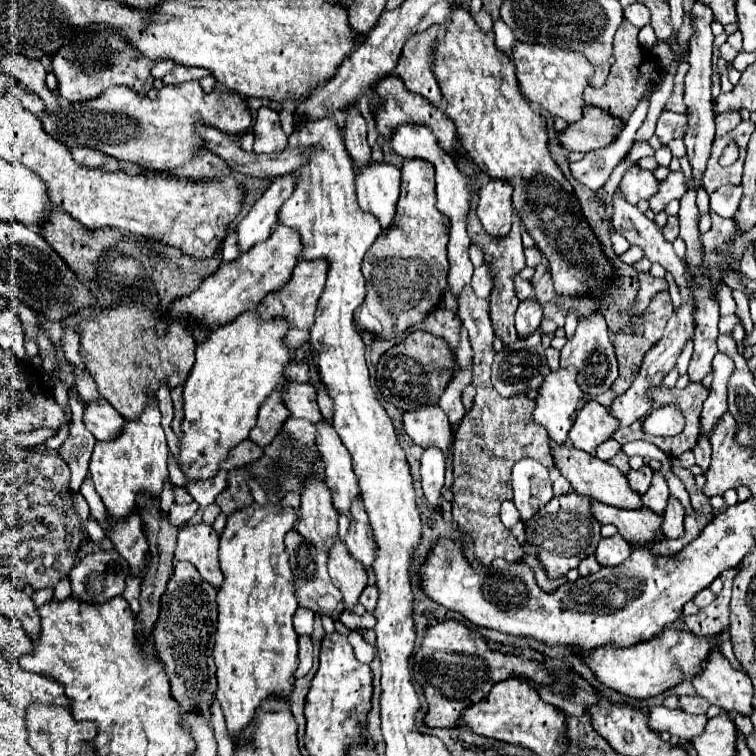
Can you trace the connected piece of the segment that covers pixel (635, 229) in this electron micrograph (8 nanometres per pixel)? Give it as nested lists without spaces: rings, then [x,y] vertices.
[[[614,194],[614,216],[612,216],[612,226],[614,226],[614,230],[616,230],[618,234],[622,234],[630,244],[640,246],[640,248],[646,252],[646,258],[658,262],[664,270],[668,270],[668,272],[674,276],[676,284],[678,284],[678,292],[680,292],[682,302],[690,302],[692,292],[688,290],[690,286],[688,286],[688,280],[686,280],[686,266],[684,266],[684,260],[676,256],[676,252],[674,252],[674,248],[672,248],[672,242],[668,242],[668,240],[664,238],[664,234],[658,230],[658,226],[656,226],[652,220],[648,220],[636,206],[628,204],[626,200],[620,200],[616,194]]]

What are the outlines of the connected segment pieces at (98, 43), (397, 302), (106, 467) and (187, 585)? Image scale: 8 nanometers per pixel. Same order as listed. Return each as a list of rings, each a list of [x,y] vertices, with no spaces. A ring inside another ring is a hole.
[[[98,32],[92,36],[74,36],[70,44],[60,48],[60,52],[52,58],[52,72],[58,78],[60,96],[68,102],[90,100],[92,96],[100,96],[100,92],[108,90],[114,84],[128,86],[140,94],[148,94],[152,88],[150,68],[152,60],[144,60],[136,48],[132,48],[124,38],[116,36],[116,32]]]
[[[404,160],[402,168],[402,182],[400,182],[400,198],[396,206],[396,216],[392,224],[380,234],[378,242],[370,246],[370,250],[364,256],[362,262],[362,274],[366,278],[366,298],[362,306],[358,306],[354,314],[354,322],[374,334],[376,338],[400,338],[404,330],[410,326],[422,322],[438,304],[442,298],[442,292],[446,288],[446,276],[448,276],[448,260],[446,260],[446,244],[448,244],[448,218],[440,212],[436,212],[436,194],[434,194],[434,172],[432,164],[426,160]]]
[[[154,396],[148,398],[150,400],[144,412],[134,420],[126,420],[120,434],[114,440],[98,440],[90,458],[90,478],[108,514],[112,516],[124,518],[128,516],[128,512],[134,512],[138,494],[160,496],[164,478],[168,478],[168,446],[160,424],[158,400]]]
[[[176,562],[174,574],[162,596],[160,620],[156,622],[156,648],[160,652],[160,660],[164,660],[166,674],[170,676],[172,698],[180,704],[180,708],[196,708],[204,714],[208,714],[208,708],[216,692],[216,668],[212,660],[212,640],[216,632],[216,592],[218,590],[212,584],[208,584],[190,562]]]

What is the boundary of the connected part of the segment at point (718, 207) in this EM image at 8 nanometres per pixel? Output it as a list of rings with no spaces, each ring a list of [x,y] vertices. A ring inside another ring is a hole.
[[[720,186],[710,194],[710,210],[722,218],[732,218],[740,204],[740,186]]]

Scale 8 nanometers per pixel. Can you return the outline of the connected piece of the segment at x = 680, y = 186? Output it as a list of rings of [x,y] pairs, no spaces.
[[[670,172],[666,176],[666,180],[660,184],[658,192],[650,198],[650,210],[654,210],[654,212],[664,210],[664,206],[670,200],[676,200],[676,198],[684,196],[684,188],[686,188],[684,174],[682,172]]]

